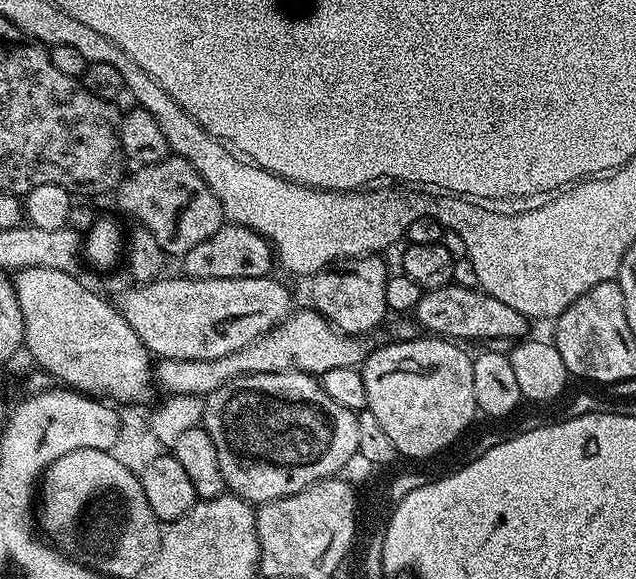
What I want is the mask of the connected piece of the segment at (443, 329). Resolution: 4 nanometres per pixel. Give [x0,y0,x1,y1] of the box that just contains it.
[413,283,529,343]

